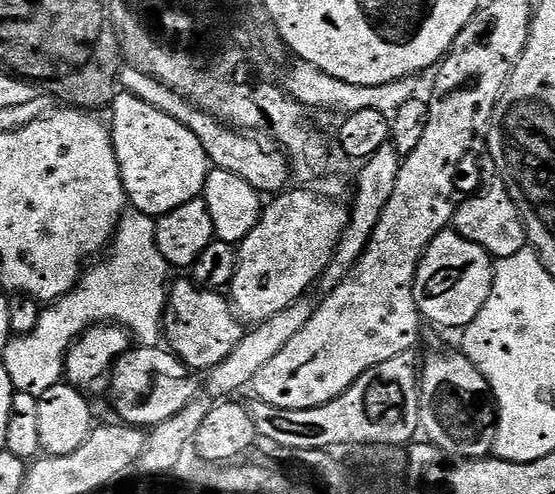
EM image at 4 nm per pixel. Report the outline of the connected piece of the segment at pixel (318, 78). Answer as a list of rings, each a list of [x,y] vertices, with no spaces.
[[[298,60],[296,64],[297,66],[293,65],[288,70],[289,78],[285,83],[283,82],[283,85],[294,101],[298,101],[300,105],[304,105],[310,111],[316,111],[321,107],[338,109],[341,115],[348,115],[355,111],[379,111],[386,115],[392,115],[398,113],[412,97],[418,96],[419,93],[416,76],[404,77],[391,83],[379,83],[375,87],[363,87],[362,85],[343,83],[343,79],[335,79],[335,75],[327,75],[323,71],[319,71],[319,67],[306,61]]]

